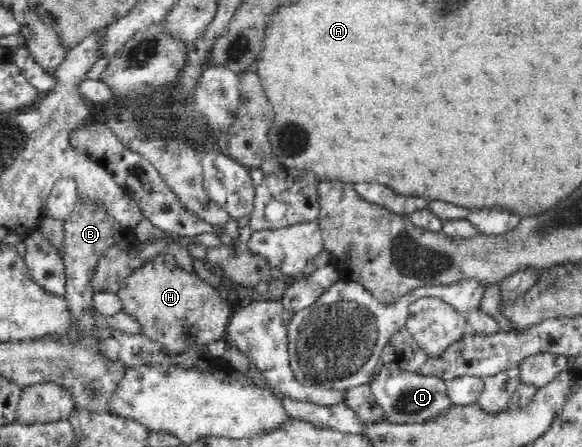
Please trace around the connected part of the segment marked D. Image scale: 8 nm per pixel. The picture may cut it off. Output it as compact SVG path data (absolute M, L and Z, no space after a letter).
M398 362L382 364L370 383L378 404L384 409L384 417L393 423L418 424L437 420L457 405L449 396L448 386L441 378L402 370Z

